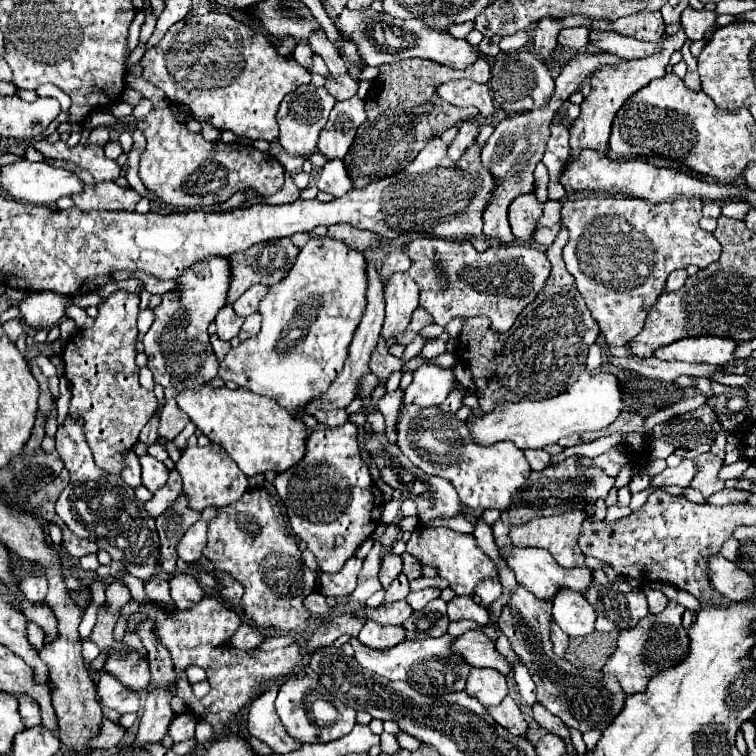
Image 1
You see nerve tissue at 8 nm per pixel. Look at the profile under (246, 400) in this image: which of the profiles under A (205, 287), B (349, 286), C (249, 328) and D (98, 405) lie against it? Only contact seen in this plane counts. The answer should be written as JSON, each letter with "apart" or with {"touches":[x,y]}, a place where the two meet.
{"A":{"touches":[180,393]},"B":{"touches":[270,397]},"C":"apart","D":"apart"}

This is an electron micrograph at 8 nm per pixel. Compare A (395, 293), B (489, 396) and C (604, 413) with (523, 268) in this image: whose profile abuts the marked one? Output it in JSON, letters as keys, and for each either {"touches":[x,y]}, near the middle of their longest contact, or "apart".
{"A":{"touches":[416,284]},"B":{"touches":[525,306]},"C":"apart"}

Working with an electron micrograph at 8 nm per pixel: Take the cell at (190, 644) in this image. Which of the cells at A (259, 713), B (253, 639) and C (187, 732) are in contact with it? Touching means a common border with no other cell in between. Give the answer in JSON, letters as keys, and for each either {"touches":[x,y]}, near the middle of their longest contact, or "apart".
{"A":{"touches":[261,690]},"B":{"touches":[235,646]},"C":{"touches":[192,715]}}

